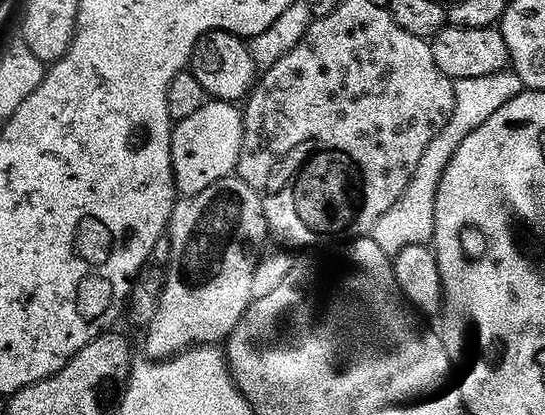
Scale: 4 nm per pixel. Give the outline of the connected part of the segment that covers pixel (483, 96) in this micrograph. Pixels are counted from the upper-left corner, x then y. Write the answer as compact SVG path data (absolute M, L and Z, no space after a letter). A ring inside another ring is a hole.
M503 71L484 75L480 79L464 79L454 82L456 103L452 119L444 127L444 131L440 131L440 135L432 139L430 149L424 151L424 159L416 175L408 183L404 195L396 203L396 207L392 207L392 211L388 211L388 215L384 215L384 219L380 219L380 223L376 223L374 228L372 239L376 247L380 247L380 251L384 251L387 257L391 259L398 257L400 251L404 251L404 247L430 245L433 242L436 231L434 200L438 194L446 165L454 158L454 150L460 147L460 143L464 143L464 139L468 139L468 135L472 135L472 131L488 123L488 119L492 119L492 115L496 115L500 107L504 107L512 99L519 97L523 91L523 83L518 78L518 74L513 71Z

